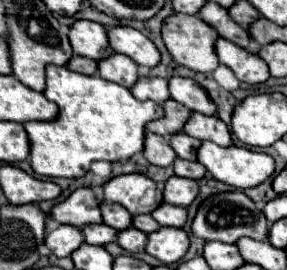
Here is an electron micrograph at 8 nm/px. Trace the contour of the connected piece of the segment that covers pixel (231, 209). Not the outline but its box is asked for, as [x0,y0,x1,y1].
[191,190,269,244]

